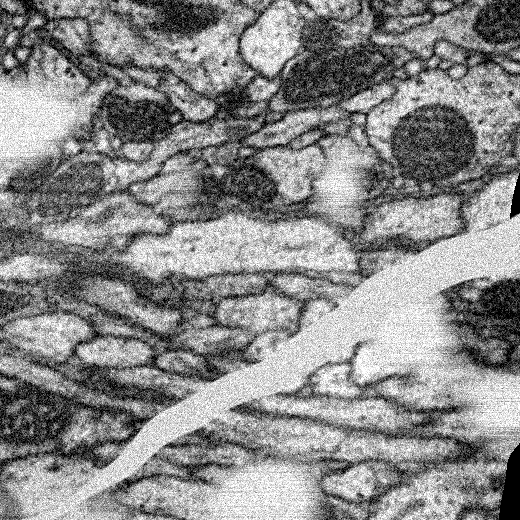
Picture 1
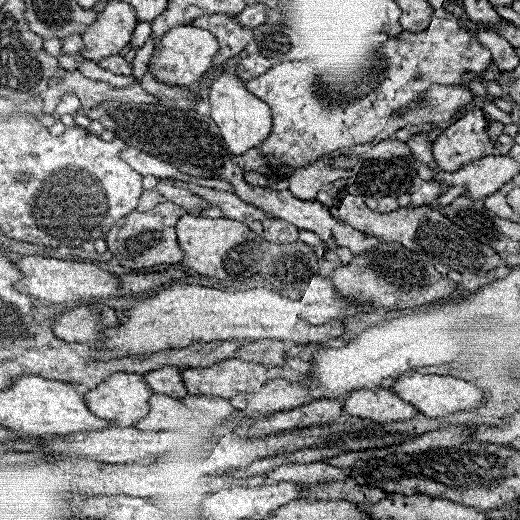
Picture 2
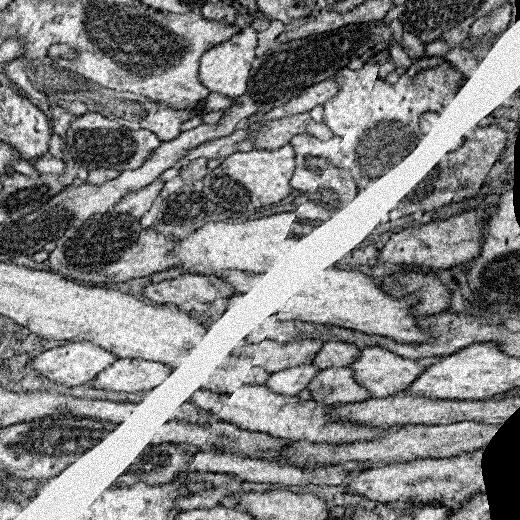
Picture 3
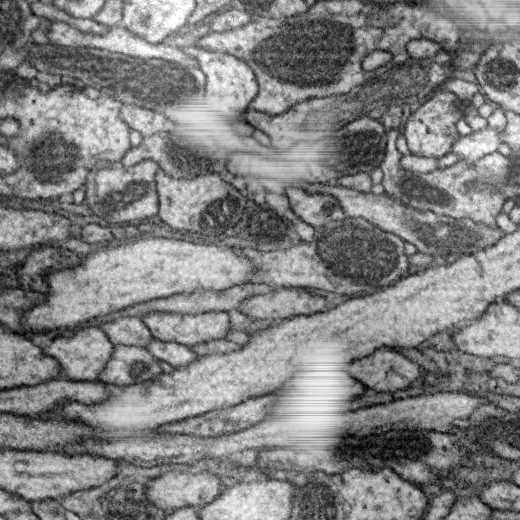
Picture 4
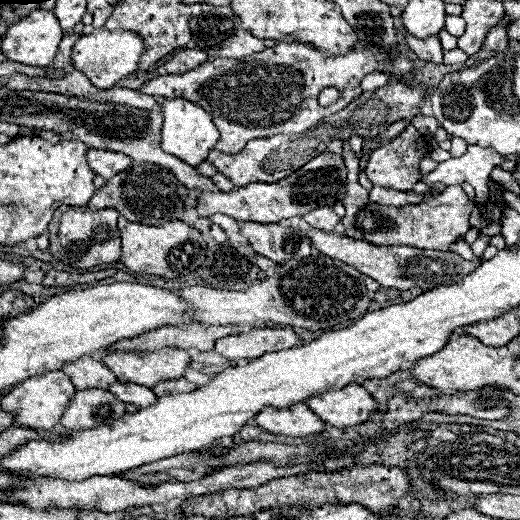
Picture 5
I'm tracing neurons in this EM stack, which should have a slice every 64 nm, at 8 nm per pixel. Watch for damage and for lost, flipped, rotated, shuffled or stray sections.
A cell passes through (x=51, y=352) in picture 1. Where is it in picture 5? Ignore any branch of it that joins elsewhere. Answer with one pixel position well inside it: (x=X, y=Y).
(x=352, y=407)

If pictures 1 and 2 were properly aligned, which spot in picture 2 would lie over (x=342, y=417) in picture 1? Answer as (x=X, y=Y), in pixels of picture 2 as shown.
(x=163, y=450)

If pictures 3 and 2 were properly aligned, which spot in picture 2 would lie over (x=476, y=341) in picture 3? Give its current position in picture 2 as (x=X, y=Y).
(x=23, y=371)

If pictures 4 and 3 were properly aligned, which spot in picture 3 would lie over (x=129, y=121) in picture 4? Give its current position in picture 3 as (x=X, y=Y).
(x=321, y=98)

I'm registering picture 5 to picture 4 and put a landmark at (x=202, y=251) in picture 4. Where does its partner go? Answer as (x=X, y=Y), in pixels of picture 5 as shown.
(x=168, y=293)

